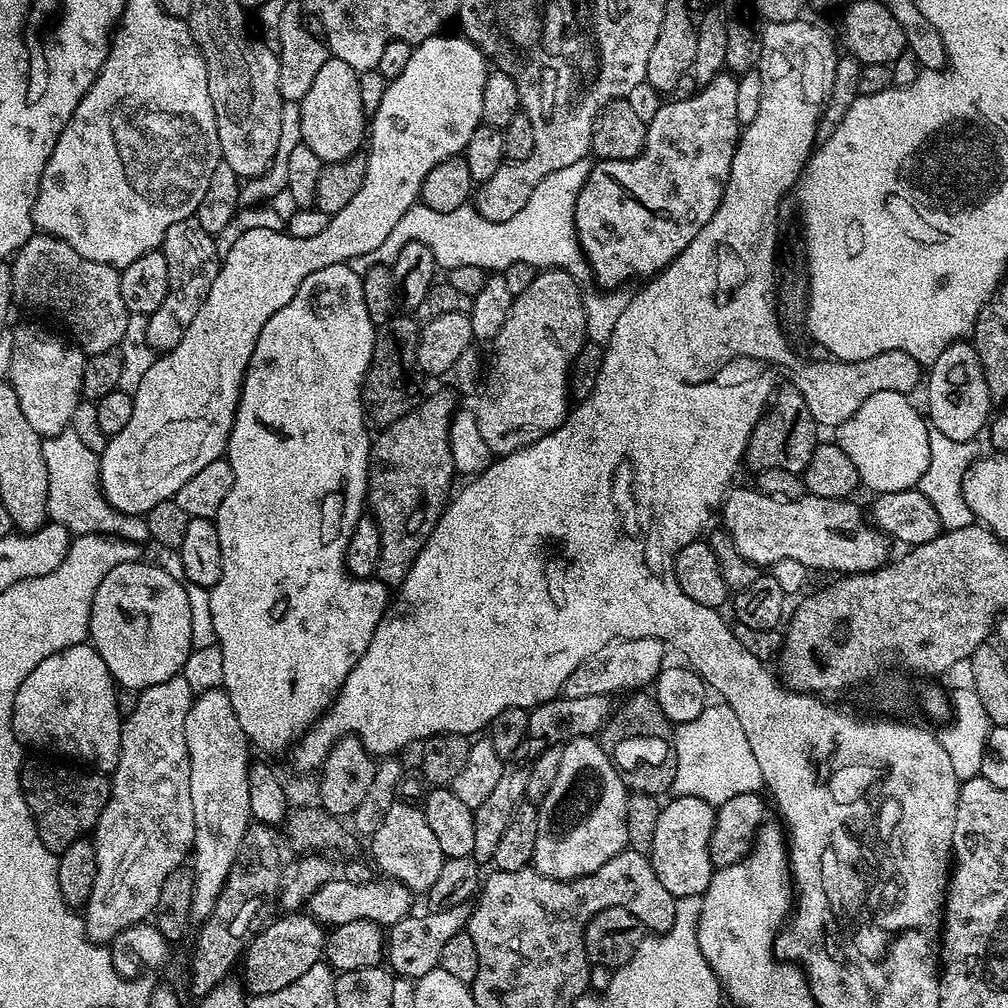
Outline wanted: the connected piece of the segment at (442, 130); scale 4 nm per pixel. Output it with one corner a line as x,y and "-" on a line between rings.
441,34
432,36
429,40
420,41
412,49
410,63
406,65
406,70
402,70
402,74
398,74
398,78
387,81
387,88
385,94
382,95
381,105
378,106
377,112
370,116
370,135
366,140
366,155
368,157
366,178
362,182
358,194
354,194
354,198
350,198
350,202
346,202
346,206
342,206
342,210
331,213
329,224
324,230
319,231
312,238
294,237
284,230
248,230
242,234
242,238
238,238
238,242
234,242
230,252
223,256
218,274
214,278
214,286
210,286
210,294
206,294
206,302
202,302
202,310
198,310
194,322
190,322
190,326
186,326
186,334
182,334
182,342
178,342
178,346
174,346
169,352
155,357
153,364
146,371
146,376
142,379
141,385
138,386
135,395
133,395
132,401
136,409
134,414
130,414
130,422
126,422
125,428
117,436
113,436
107,441
104,452
99,455
100,489
104,493
106,502
114,510
126,515
144,516
151,508
158,506
158,502
173,499
176,492
182,490
182,486
186,486
186,482
190,482
190,478
194,478
194,474
198,474
198,470
202,470
202,466
210,466
210,462
221,459
225,455
228,436
232,433
234,426
236,407
240,401
240,388
244,384
244,375
248,369
250,354
254,354
258,334
262,334
262,326
266,326
266,322
270,322
270,318
274,314
278,314
278,310
282,310
282,306
286,306
286,302
290,302
290,298
294,298
298,286
302,286
302,282
306,282
306,278
310,274
314,274
314,270
322,270
331,264
348,264
362,254
370,254
374,250
378,250
378,246
382,246
382,242
386,242
390,230
394,230
398,218
402,218
402,214
406,214
406,210
410,210
410,206
419,201
420,187
426,178
426,174
430,174
430,170
434,170
434,166
438,166
438,162
463,153
466,142
470,142
470,134
474,134
474,130
484,119
482,94
490,75
490,61
485,56
484,51
472,43
467,36
463,34
448,35

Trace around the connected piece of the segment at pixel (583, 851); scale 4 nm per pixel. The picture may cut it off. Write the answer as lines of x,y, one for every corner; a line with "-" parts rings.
579,736
562,747
562,766
558,778
550,786
550,794
538,806
538,842
534,842
532,864
537,872
555,880
577,880
610,862
614,854
628,847
626,834
626,806
630,792
617,772
611,756
593,737

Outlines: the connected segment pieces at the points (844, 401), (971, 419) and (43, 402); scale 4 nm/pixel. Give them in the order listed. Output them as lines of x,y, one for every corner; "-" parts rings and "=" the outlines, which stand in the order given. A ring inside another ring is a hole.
790,350
780,363
781,377
802,394
810,414
819,427
839,427
870,398
879,392
903,392
912,394
922,384
922,366
910,354
902,350
886,350
886,354
874,354
874,358
862,358
862,362
846,362
835,358
823,358
808,362
796,350
=
957,342
946,346
946,350
942,350
942,354
938,354
938,358
927,369
926,388
927,384
928,412
926,408
926,416
933,429
946,435
948,438
954,439
955,442
975,441
979,432
981,435
985,431
986,425
990,420
990,413
994,408
994,401
990,390
986,386
986,374
982,370
982,362
971,343
=
24,324
21,328
13,327
11,334
13,354
10,357
12,365
7,379
14,394
18,394
18,406
22,406
26,422
30,422
30,426
40,437
58,435
69,427
74,408
82,399
80,387
86,357
63,335
55,336
54,333
47,332
44,328
35,328
32,324

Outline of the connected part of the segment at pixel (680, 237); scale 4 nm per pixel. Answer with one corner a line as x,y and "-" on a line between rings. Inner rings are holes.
721,74
696,91
700,92
689,100
672,100
662,105
652,120
650,116
644,148
633,160
596,160
588,169
582,190
576,195
574,222
588,269
601,289
616,290
627,280
651,278
662,271
690,246
694,234
714,218
714,210
722,202
742,131
738,122
738,79

